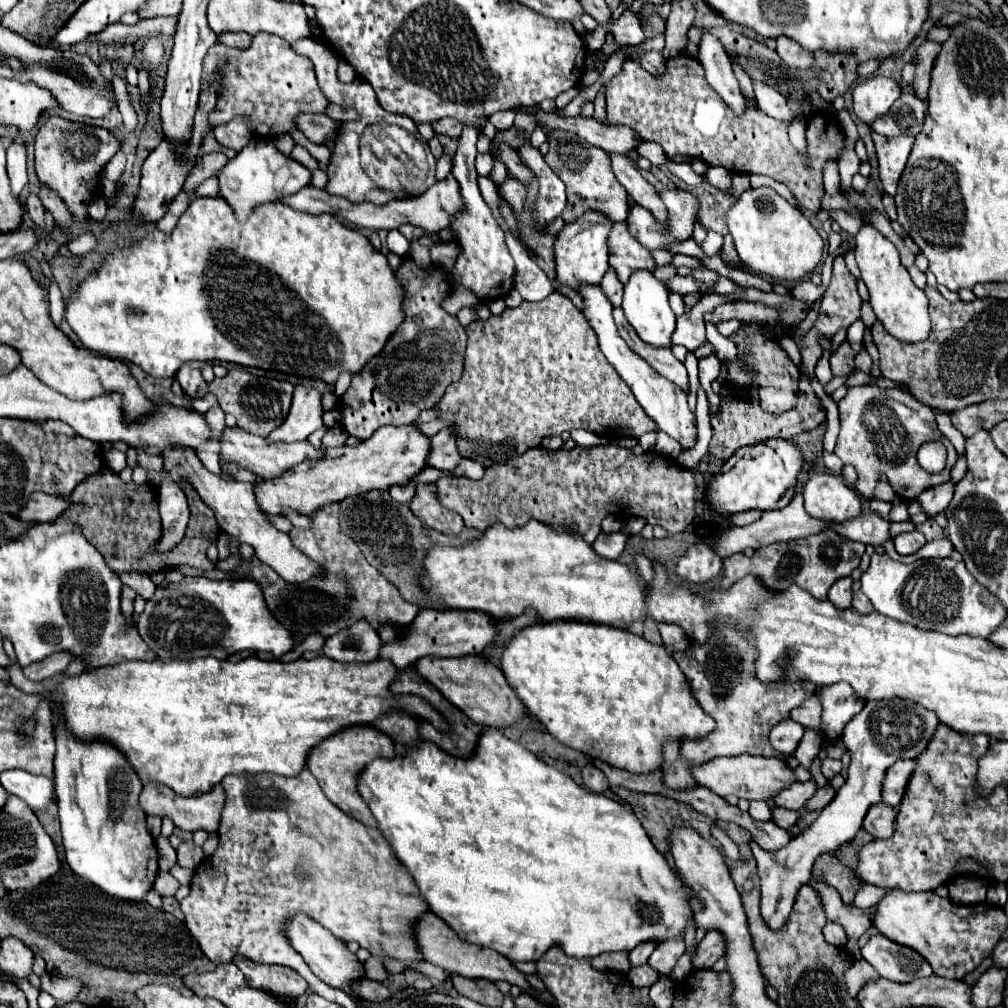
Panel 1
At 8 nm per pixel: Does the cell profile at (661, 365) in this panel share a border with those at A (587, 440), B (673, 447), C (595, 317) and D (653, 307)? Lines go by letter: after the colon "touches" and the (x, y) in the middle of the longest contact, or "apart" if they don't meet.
A: apart
B: apart
C: touches (643, 358)
D: touches (639, 336)

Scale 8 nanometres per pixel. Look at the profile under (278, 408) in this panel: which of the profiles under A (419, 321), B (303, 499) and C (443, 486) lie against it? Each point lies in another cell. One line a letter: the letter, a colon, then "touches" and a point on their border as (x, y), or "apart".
A: apart
B: apart
C: apart

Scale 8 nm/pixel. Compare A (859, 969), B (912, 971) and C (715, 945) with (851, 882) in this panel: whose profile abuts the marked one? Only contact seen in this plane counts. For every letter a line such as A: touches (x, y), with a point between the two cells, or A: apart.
A: apart
B: apart
C: apart

